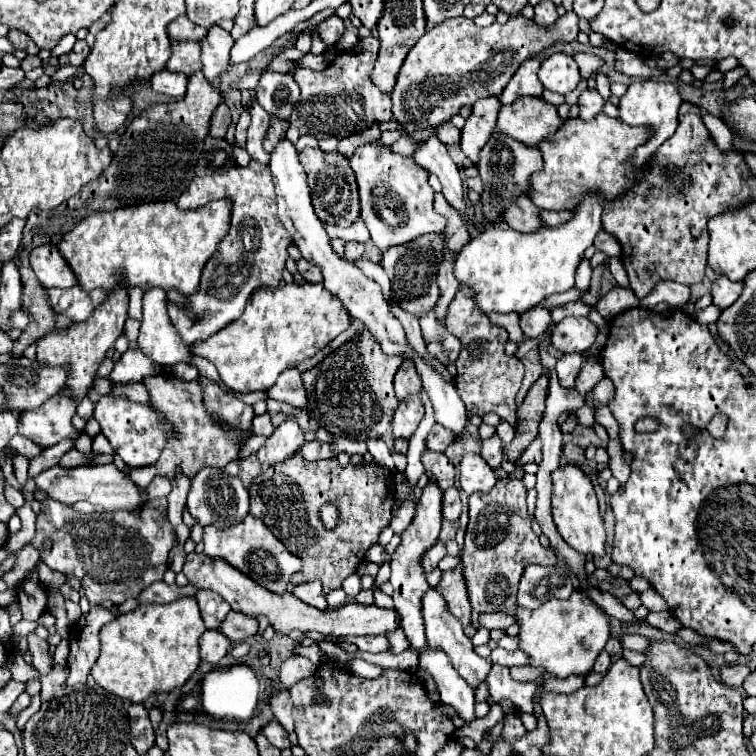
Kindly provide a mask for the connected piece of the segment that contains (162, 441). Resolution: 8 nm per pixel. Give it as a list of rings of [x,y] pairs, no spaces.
[[[112,394],[100,396],[96,400],[94,420],[100,424],[102,434],[108,438],[114,452],[118,456],[122,456],[122,460],[126,462],[128,468],[156,464],[156,460],[160,458],[160,452],[166,446],[166,442],[172,436],[176,436],[174,424],[170,424],[162,416],[162,412],[158,412],[150,402],[140,404],[140,402],[132,402],[128,398],[116,398]]]

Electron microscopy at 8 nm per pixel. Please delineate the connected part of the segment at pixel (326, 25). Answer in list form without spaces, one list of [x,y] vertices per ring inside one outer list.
[[[330,16],[318,26],[318,34],[326,42],[326,46],[334,46],[342,36],[342,32],[344,32],[344,20],[338,16]]]

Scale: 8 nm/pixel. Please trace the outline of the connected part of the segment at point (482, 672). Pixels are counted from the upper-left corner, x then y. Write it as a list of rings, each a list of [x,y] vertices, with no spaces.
[[[430,588],[426,594],[424,594],[424,600],[422,600],[422,616],[424,616],[424,626],[426,626],[426,638],[428,638],[428,644],[432,648],[440,648],[452,662],[452,666],[456,668],[456,672],[472,686],[472,688],[478,688],[490,668],[492,668],[492,660],[490,658],[480,658],[476,652],[474,652],[474,646],[472,646],[472,640],[464,634],[462,630],[462,624],[448,612],[446,608],[446,602],[444,598],[438,594],[436,588]]]

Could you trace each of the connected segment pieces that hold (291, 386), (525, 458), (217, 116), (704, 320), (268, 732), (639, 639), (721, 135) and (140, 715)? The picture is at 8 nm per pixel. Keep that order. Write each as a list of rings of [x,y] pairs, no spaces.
[[[296,368],[284,370],[278,378],[278,382],[266,390],[266,398],[288,402],[296,408],[304,408],[308,404],[308,398],[304,394],[304,386],[300,380],[300,372]]]
[[[536,438],[530,446],[528,446],[528,450],[522,454],[522,458],[516,462],[518,466],[520,464],[526,464],[526,462],[536,462],[536,464],[540,464],[540,460],[542,460],[542,446],[540,446],[540,440]]]
[[[222,102],[222,104],[216,108],[214,116],[212,116],[212,128],[210,128],[210,136],[222,138],[222,136],[226,134],[226,130],[228,130],[230,122],[232,122],[232,118],[230,118],[230,110],[228,110],[228,106]]]
[[[710,304],[710,306],[704,308],[704,310],[696,310],[696,312],[694,312],[694,318],[700,320],[700,324],[714,324],[714,322],[718,320],[720,312],[722,312],[720,308],[716,308],[714,304]]]
[[[272,720],[272,722],[268,722],[266,726],[262,726],[260,732],[262,732],[276,748],[280,748],[280,750],[292,746],[290,740],[288,740],[288,732],[284,732],[284,728],[280,726],[278,720]]]
[[[622,634],[620,638],[620,644],[623,649],[629,649],[638,652],[646,652],[649,646],[649,639],[637,634]]]
[[[710,113],[702,114],[702,121],[710,132],[712,138],[720,149],[720,152],[732,152],[734,141],[732,134],[726,124],[718,117],[712,116]]]
[[[132,704],[128,708],[128,714],[132,746],[138,750],[138,754],[146,754],[154,746],[154,730],[148,718],[148,710],[144,708],[144,704]]]

